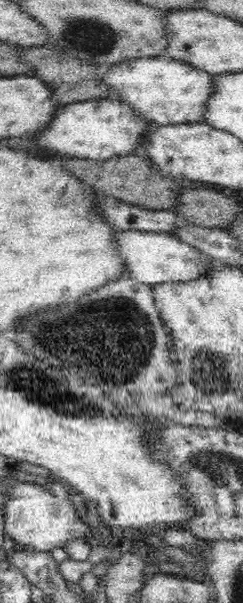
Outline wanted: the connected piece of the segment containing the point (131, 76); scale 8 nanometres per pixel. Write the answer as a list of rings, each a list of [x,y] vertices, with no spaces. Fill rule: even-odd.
[[[167,56],[153,58],[134,58],[105,68],[103,79],[115,88],[114,99],[130,103],[140,115],[146,116],[156,126],[191,124],[203,121],[210,110],[214,98],[216,74],[192,67],[180,59]]]

